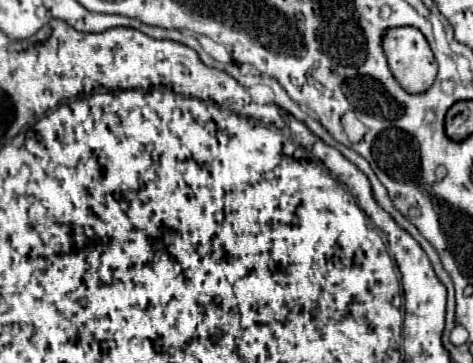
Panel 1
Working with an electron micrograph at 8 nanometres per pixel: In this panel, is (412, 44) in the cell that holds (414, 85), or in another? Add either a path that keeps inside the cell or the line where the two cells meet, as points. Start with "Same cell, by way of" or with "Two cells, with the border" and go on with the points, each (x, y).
Same cell, by way of (407, 63)

